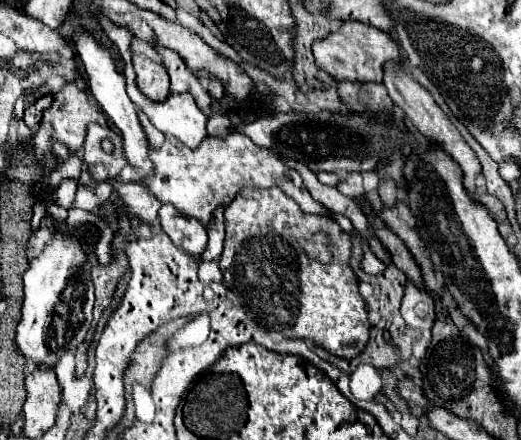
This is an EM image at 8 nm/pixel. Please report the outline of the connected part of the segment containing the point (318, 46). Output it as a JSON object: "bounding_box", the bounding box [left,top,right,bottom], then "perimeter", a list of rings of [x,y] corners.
{"bounding_box":[313,21,403,81],"perimeter":[[[345,21],[335,33],[331,33],[327,39],[321,39],[313,45],[315,63],[333,75],[337,81],[383,81],[383,65],[393,61],[403,65],[403,57],[399,51],[397,39],[391,39],[389,33],[379,31],[377,27],[359,23],[359,21]]]}

